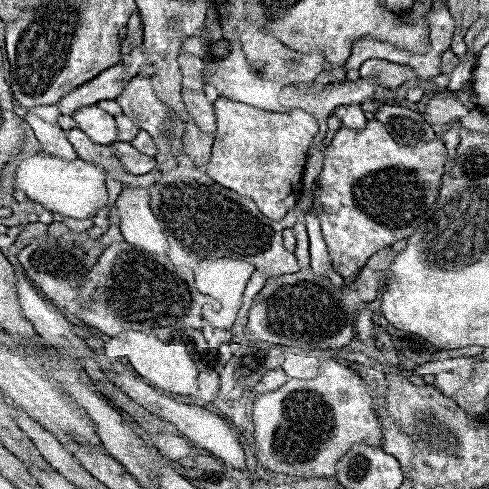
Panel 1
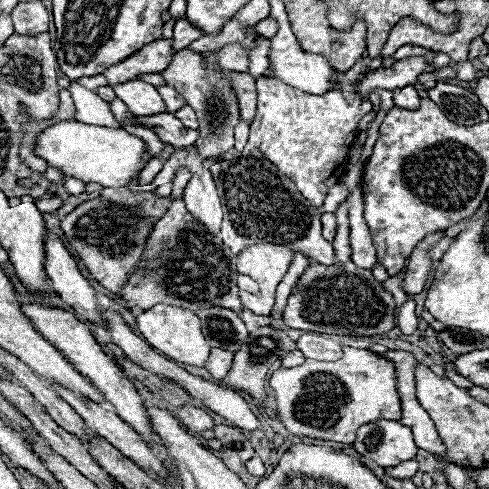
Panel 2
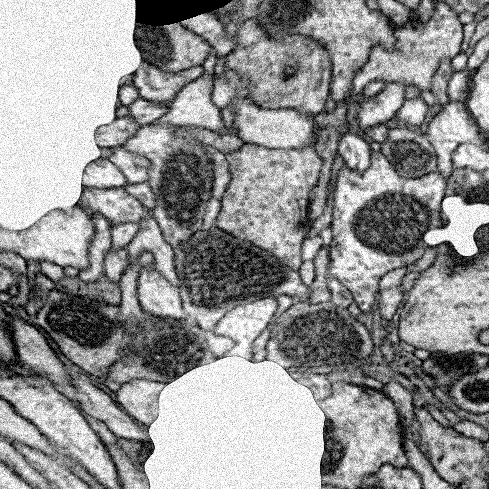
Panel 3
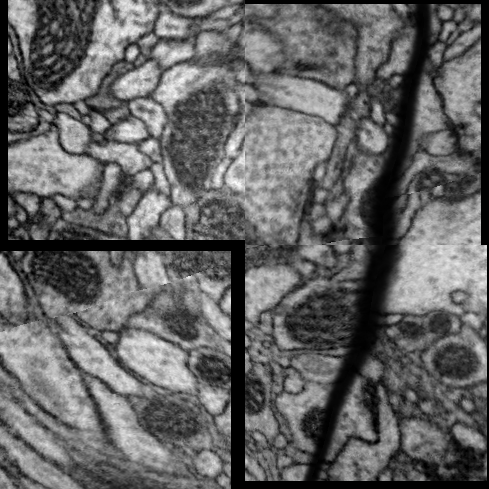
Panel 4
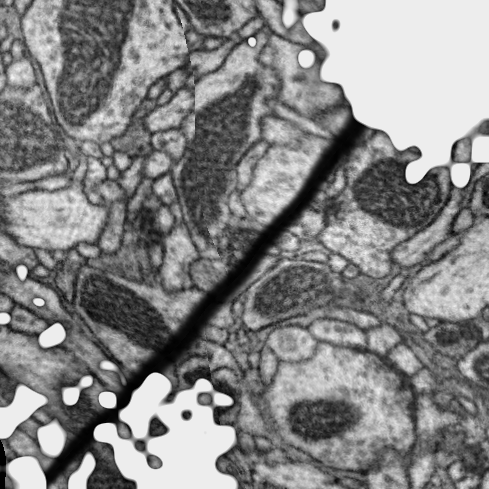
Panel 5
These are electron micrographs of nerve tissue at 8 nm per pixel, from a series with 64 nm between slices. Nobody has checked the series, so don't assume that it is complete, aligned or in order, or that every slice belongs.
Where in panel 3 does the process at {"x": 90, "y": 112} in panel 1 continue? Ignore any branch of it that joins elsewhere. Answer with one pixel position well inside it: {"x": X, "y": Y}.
{"x": 101, "y": 173}

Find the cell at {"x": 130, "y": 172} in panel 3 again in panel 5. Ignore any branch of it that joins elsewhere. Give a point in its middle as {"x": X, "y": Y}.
{"x": 174, "y": 142}

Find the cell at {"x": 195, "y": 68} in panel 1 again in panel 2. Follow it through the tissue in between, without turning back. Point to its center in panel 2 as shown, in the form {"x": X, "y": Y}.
{"x": 232, "y": 58}

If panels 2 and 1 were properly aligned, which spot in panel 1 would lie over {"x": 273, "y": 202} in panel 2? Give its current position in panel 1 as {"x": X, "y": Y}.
{"x": 229, "y": 223}

